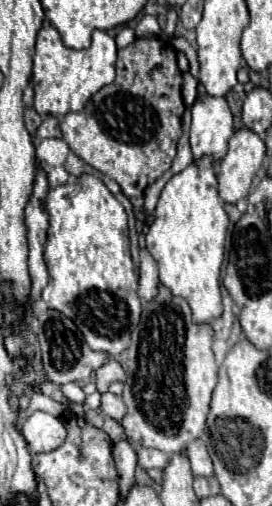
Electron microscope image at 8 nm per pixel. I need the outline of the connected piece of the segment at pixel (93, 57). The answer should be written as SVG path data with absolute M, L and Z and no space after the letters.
M41 27L37 33L35 57L33 57L33 87L35 87L35 111L45 115L67 115L71 111L81 111L89 97L97 93L103 85L115 79L115 59L117 47L115 39L105 31L93 31L93 43L89 49L69 49L63 45L55 27Z

